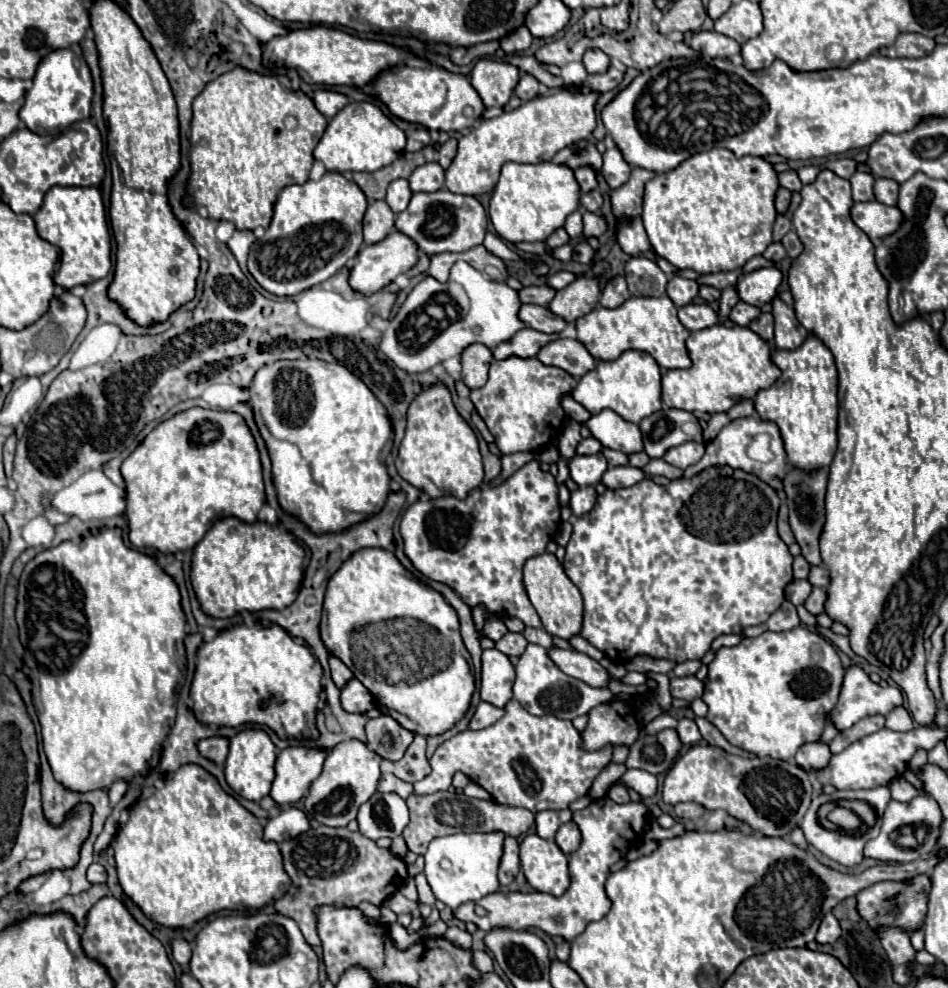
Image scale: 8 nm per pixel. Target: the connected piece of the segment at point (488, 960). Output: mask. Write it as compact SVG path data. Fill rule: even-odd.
M474 952L474 966L480 972L492 972L492 956L488 952Z

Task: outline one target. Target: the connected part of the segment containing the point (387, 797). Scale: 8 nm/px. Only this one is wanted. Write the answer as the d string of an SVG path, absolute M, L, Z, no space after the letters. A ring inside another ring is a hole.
M376 792L366 804L360 806L358 824L360 832L370 840L401 835L408 824L406 802L398 794Z

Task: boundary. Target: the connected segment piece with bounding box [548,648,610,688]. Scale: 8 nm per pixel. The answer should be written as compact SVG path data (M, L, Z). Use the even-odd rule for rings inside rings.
M552 648L548 650L548 654L564 674L578 678L592 688L608 688L610 672L590 656L574 650L562 650L562 648Z

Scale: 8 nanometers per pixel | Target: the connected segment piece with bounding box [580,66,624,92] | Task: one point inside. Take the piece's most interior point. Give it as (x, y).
(612, 77)

